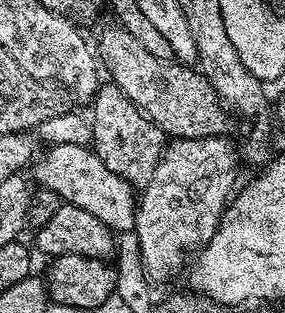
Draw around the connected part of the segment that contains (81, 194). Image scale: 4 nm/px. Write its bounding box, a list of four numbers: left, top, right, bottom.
[34,143,138,225]

